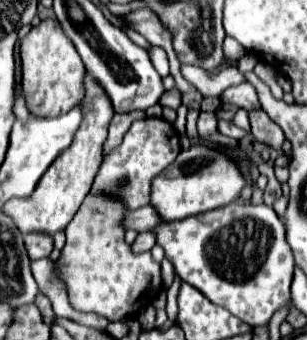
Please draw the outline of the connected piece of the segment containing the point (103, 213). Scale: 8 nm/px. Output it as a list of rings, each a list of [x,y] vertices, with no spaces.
[[[87,195],[71,223],[65,227],[67,243],[57,261],[61,279],[67,285],[69,303],[77,311],[93,311],[119,321],[127,313],[137,313],[141,305],[153,301],[161,289],[161,267],[153,261],[151,253],[133,255],[131,245],[123,241],[125,229],[119,225],[125,207],[119,199],[103,195]]]

